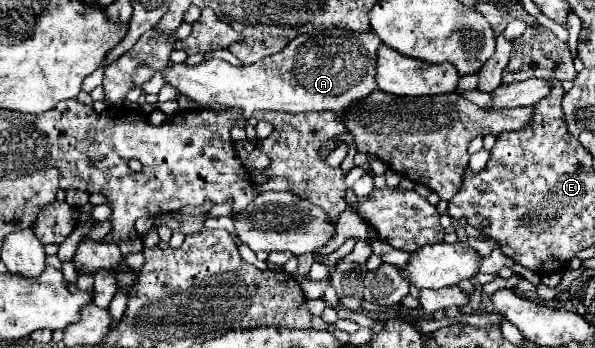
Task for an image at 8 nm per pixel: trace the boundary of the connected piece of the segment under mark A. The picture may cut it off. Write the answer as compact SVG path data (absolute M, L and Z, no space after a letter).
M338 28L314 30L314 32L296 36L280 54L266 56L260 62L250 66L232 66L224 60L208 60L194 68L188 68L186 64L174 64L174 68L166 76L166 82L200 106L228 106L228 108L238 106L244 110L246 120L252 116L254 110L276 110L276 112L282 110L288 114L330 110L338 118L342 118L348 106L354 106L356 102L364 100L368 94L372 94L378 88L376 86L376 50L380 44L382 42L374 34L374 30L364 34L352 34L350 30L338 30Z

